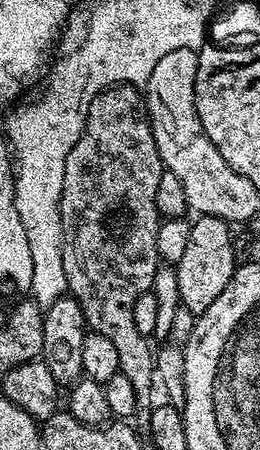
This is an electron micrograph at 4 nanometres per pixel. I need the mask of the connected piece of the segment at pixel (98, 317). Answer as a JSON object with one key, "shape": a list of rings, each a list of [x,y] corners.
{"shape":[[[126,84],[123,86],[110,86],[102,94],[95,96],[95,100],[91,100],[91,104],[89,105],[83,132],[79,136],[75,148],[71,148],[71,156],[67,156],[67,168],[63,168],[63,192],[61,193],[61,223],[63,224],[63,232],[65,233],[63,268],[67,272],[69,294],[76,298],[85,313],[86,327],[92,333],[107,336],[107,340],[111,340],[111,344],[115,344],[115,348],[118,349],[121,374],[127,376],[127,380],[131,380],[131,385],[135,387],[135,392],[137,393],[137,405],[141,408],[148,407],[154,401],[152,398],[153,354],[155,358],[155,350],[149,347],[150,339],[147,335],[139,332],[139,328],[135,328],[135,300],[139,300],[139,296],[152,291],[153,281],[155,280],[159,265],[159,257],[156,250],[156,233],[159,232],[163,219],[157,212],[155,192],[159,192],[159,180],[164,173],[166,173],[166,168],[161,162],[159,148],[155,148],[155,136],[151,132],[149,116],[145,113],[145,100],[142,91],[136,85]]]}

